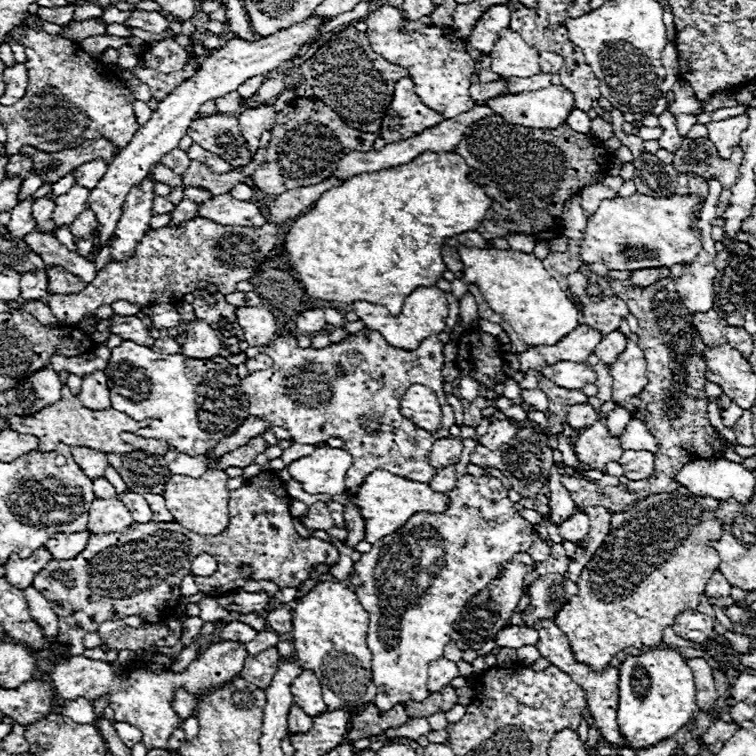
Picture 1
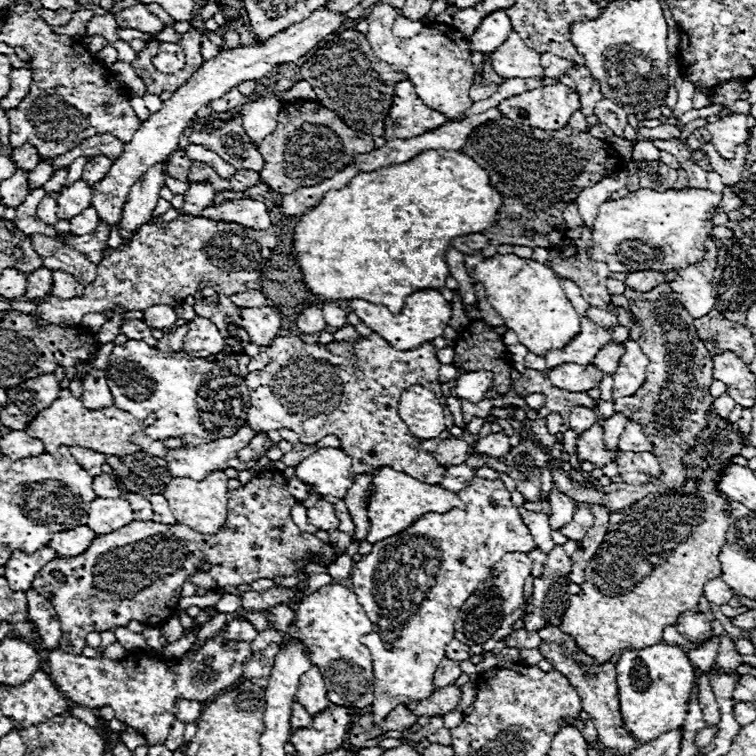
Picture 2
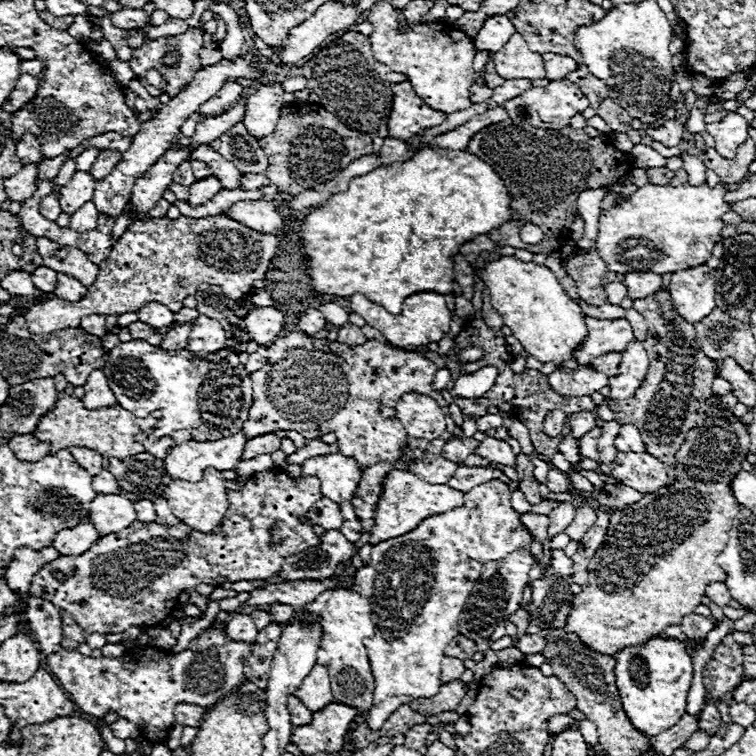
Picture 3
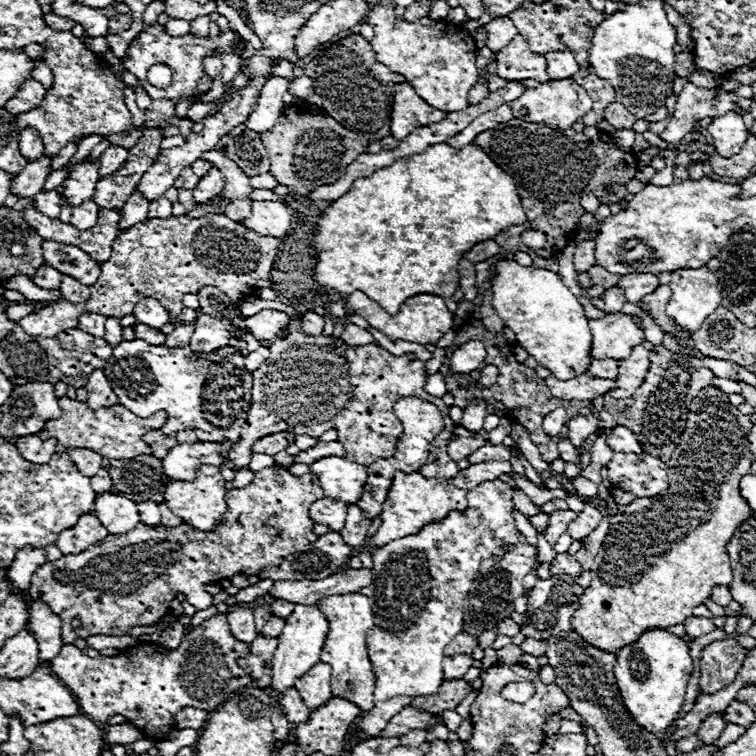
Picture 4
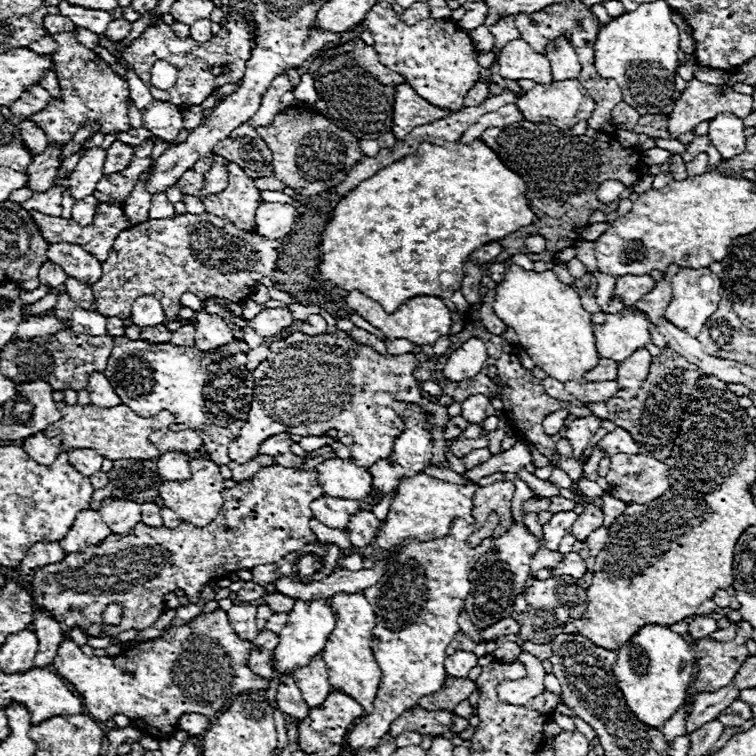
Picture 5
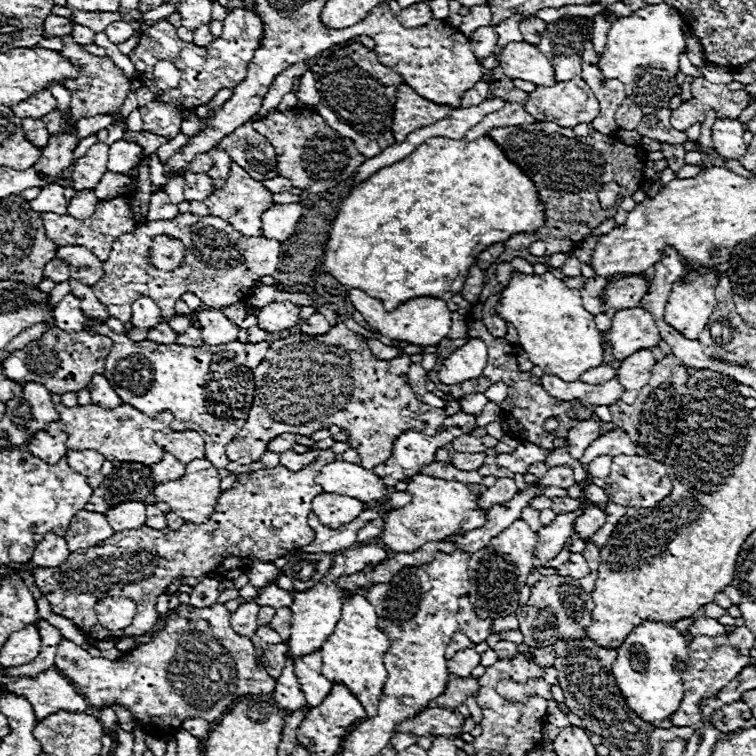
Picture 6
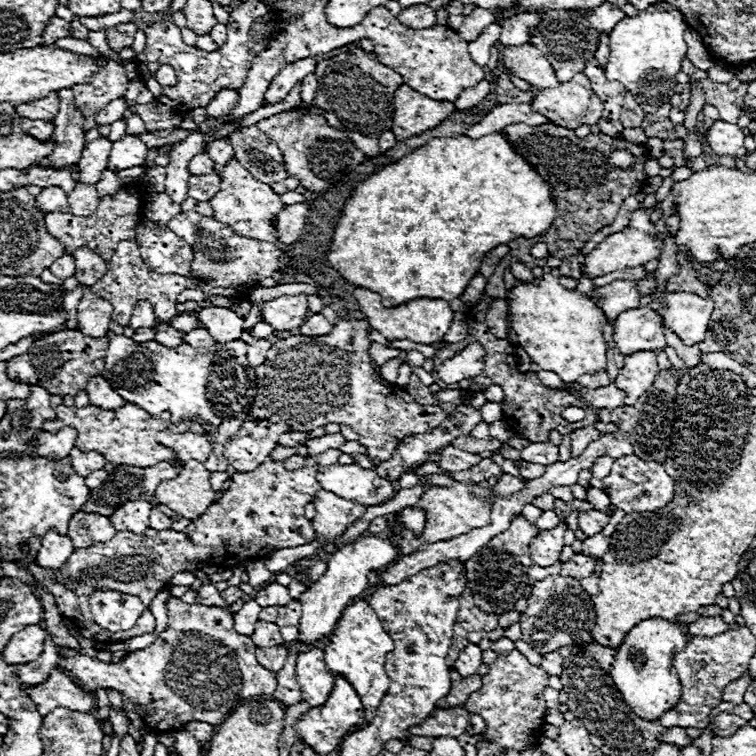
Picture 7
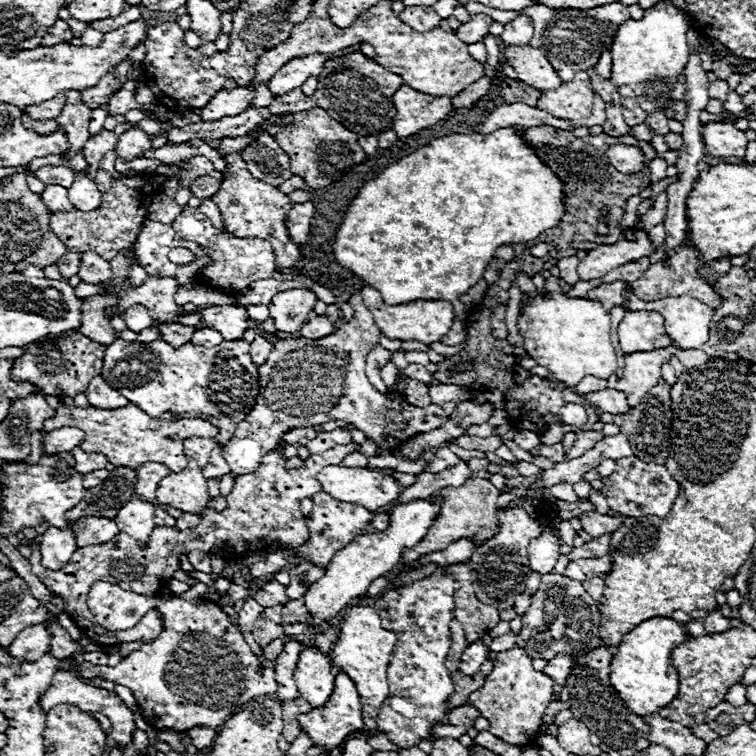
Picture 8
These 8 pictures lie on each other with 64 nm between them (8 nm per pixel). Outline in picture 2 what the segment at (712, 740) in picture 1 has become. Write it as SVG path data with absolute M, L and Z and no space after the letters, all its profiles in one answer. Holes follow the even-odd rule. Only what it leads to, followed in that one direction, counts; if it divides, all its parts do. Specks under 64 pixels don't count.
M716 724L716 726L708 726L708 728L702 728L702 730L698 732L698 736L696 736L696 744L698 744L700 748L704 748L706 744L710 744L710 742L714 740L716 734L718 734L718 724Z

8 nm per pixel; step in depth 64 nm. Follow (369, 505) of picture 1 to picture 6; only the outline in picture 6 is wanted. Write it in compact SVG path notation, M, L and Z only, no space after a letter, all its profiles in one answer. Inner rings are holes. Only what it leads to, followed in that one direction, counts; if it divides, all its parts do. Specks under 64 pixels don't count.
M416 474L410 478L406 492L412 500L388 512L384 520L384 532L380 534L380 542L392 552L414 552L426 542L436 542L452 536L458 528L472 530L486 524L486 512L480 512L476 500L486 486L482 484L460 484L448 482L424 474Z

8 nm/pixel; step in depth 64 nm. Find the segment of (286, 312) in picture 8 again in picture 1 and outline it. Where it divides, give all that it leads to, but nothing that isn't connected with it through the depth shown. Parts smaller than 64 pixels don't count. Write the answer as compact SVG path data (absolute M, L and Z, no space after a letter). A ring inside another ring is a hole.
M262 306L236 308L236 322L244 330L244 338L250 346L268 346L276 336L274 316Z

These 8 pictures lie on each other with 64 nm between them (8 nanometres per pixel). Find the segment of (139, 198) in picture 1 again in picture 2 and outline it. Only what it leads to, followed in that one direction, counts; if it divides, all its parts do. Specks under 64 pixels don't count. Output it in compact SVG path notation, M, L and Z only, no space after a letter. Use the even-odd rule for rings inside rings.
M156 164L156 168L150 168L132 188L128 194L128 200L124 204L124 216L118 224L122 244L126 244L128 238L132 238L134 232L138 232L144 224L152 220L152 210L160 198L160 188L164 186L164 164Z

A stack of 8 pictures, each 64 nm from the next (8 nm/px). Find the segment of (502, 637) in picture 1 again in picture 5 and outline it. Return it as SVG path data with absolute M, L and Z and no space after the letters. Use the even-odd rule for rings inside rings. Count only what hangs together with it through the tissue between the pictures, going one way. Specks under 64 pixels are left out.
M524 642L522 646L524 652L530 652L532 656L536 656L538 660L546 660L552 656L552 646L550 644L532 644L532 642Z

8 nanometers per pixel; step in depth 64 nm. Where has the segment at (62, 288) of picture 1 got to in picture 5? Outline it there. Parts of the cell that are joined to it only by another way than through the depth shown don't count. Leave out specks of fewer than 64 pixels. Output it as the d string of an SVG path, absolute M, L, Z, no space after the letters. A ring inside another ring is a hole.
M68 278L68 280L64 282L64 286L66 286L66 294L68 294L80 308L84 308L84 310L92 310L94 296L92 296L90 286L78 282L76 278Z

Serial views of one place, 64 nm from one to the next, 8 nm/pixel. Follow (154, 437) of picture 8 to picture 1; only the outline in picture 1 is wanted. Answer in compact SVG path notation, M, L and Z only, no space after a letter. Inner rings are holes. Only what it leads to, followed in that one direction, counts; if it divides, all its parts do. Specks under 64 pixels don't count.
M64 384L62 388L62 400L58 404L46 406L38 412L34 412L32 416L8 416L8 426L12 430L24 432L24 434L34 434L38 438L38 450L52 450L56 448L58 442L66 444L66 446L86 446L92 450L100 450L106 454L128 454L134 448L126 442L120 440L120 432L136 432L138 428L144 428L148 422L140 424L136 420L132 420L128 414L124 412L116 412L114 408L106 408L106 410L90 410L86 406L82 406L82 402L70 392L70 388Z

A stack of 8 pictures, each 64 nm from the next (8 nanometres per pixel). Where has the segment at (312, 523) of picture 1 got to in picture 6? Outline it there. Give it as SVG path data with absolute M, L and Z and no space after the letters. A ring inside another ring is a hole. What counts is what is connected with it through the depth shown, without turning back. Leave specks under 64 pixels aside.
M326 492L316 496L316 500L312 500L312 512L328 528L338 528L352 522L354 518L358 518L362 510L364 502L348 500L344 496L328 496Z

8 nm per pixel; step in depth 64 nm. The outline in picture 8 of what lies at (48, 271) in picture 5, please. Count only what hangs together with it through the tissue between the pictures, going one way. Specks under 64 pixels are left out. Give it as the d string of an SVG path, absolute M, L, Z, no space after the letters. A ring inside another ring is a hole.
M66 252L58 260L58 272L60 272L60 276L64 280L68 280L74 274L78 274L78 266L80 266L80 254L76 254L76 252Z

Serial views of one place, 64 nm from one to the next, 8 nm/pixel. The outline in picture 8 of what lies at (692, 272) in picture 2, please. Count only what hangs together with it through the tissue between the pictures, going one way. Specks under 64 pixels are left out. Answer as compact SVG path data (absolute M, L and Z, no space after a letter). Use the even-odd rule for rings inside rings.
M625 290L623 294L630 311L656 310L664 316L666 334L676 340L682 350L698 350L710 332L712 308L692 296L668 296L662 300L644 302L634 296L633 292Z

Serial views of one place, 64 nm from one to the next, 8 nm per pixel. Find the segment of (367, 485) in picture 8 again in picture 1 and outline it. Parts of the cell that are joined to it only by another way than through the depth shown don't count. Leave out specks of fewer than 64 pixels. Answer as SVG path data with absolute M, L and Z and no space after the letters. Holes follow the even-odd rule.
M318 448L310 456L288 464L290 478L300 482L308 494L342 494L346 492L344 476L352 464L352 456L342 448Z

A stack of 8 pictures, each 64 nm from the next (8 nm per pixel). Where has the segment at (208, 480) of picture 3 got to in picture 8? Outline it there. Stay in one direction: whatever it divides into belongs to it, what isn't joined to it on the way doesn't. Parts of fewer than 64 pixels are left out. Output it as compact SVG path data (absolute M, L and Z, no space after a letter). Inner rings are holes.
M190 458L188 466L182 472L172 472L164 480L160 480L156 500L188 514L200 514L206 508L210 494L206 478L202 476L202 468L196 464L196 460Z

